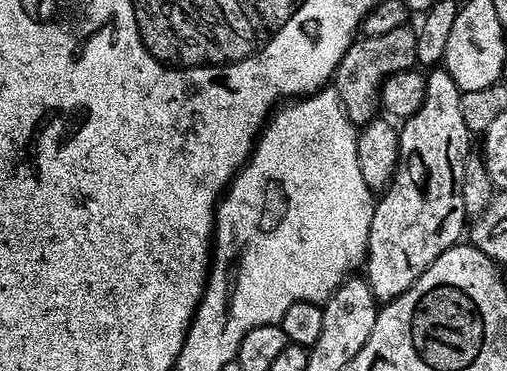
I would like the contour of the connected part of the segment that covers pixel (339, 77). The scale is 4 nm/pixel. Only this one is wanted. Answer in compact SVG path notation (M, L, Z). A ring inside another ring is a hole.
M407 25L400 29L392 29L380 37L355 38L354 44L346 50L340 65L334 71L332 86L355 125L365 125L379 114L382 83L389 75L413 68L418 63L417 36L417 30Z

